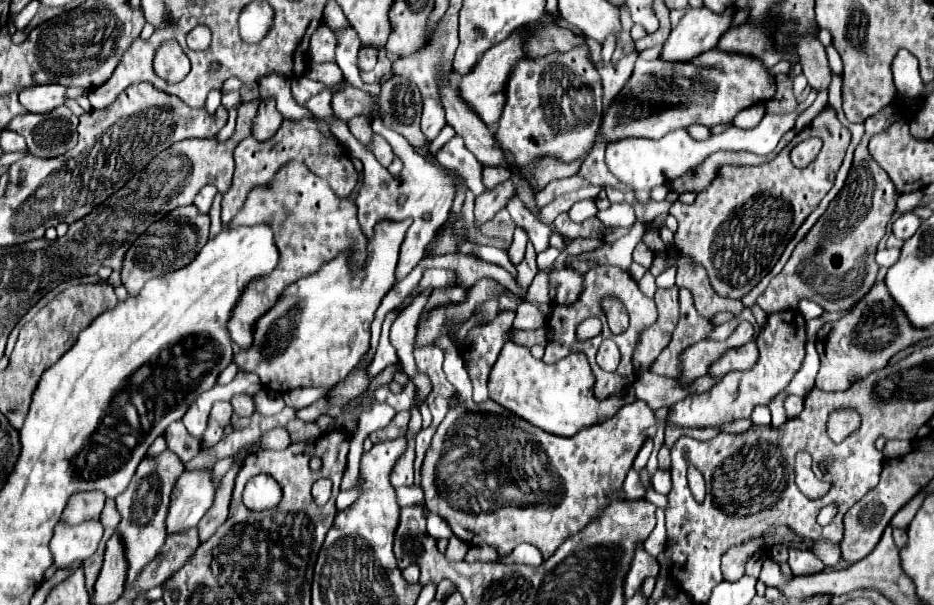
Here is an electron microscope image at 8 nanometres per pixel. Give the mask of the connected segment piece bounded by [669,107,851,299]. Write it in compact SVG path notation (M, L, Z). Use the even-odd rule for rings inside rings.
M835 109L821 111L801 133L795 135L795 139L769 163L757 165L757 167L735 167L735 165L723 165L709 187L705 187L693 205L685 205L681 201L675 201L669 213L675 213L675 219L679 221L679 229L675 233L675 245L677 251L701 265L711 281L711 287L721 295L729 299L743 299L779 261L785 245L789 243L789 237L795 235L795 231L801 227L805 217L819 205L821 197L829 191L829 185L833 185L833 177L837 169L841 167L841 161L845 157L845 151L849 147L851 133L847 127L843 127L837 119ZM809 137L821 137L823 147L815 161L807 165L805 169L797 169L791 159L789 151Z

